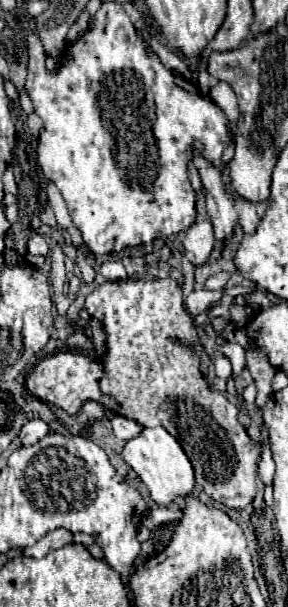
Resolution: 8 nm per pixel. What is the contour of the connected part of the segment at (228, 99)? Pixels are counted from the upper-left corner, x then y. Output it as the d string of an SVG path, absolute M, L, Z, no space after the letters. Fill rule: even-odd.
M217 84L213 90L211 90L211 98L215 100L215 104L225 112L227 120L229 120L229 132L235 134L235 124L237 124L237 118L239 118L239 108L237 108L237 98L233 94L233 90L229 90L227 84Z

